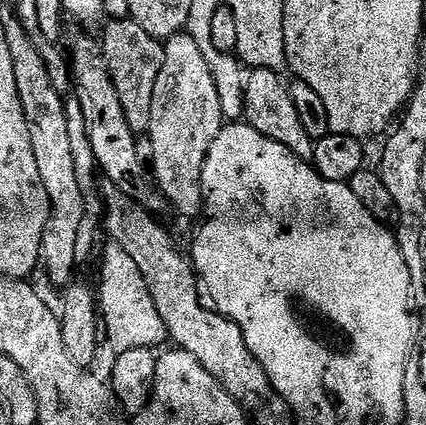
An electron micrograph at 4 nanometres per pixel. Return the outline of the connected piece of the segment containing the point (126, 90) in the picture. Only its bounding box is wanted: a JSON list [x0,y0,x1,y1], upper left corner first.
[104,20,166,130]

